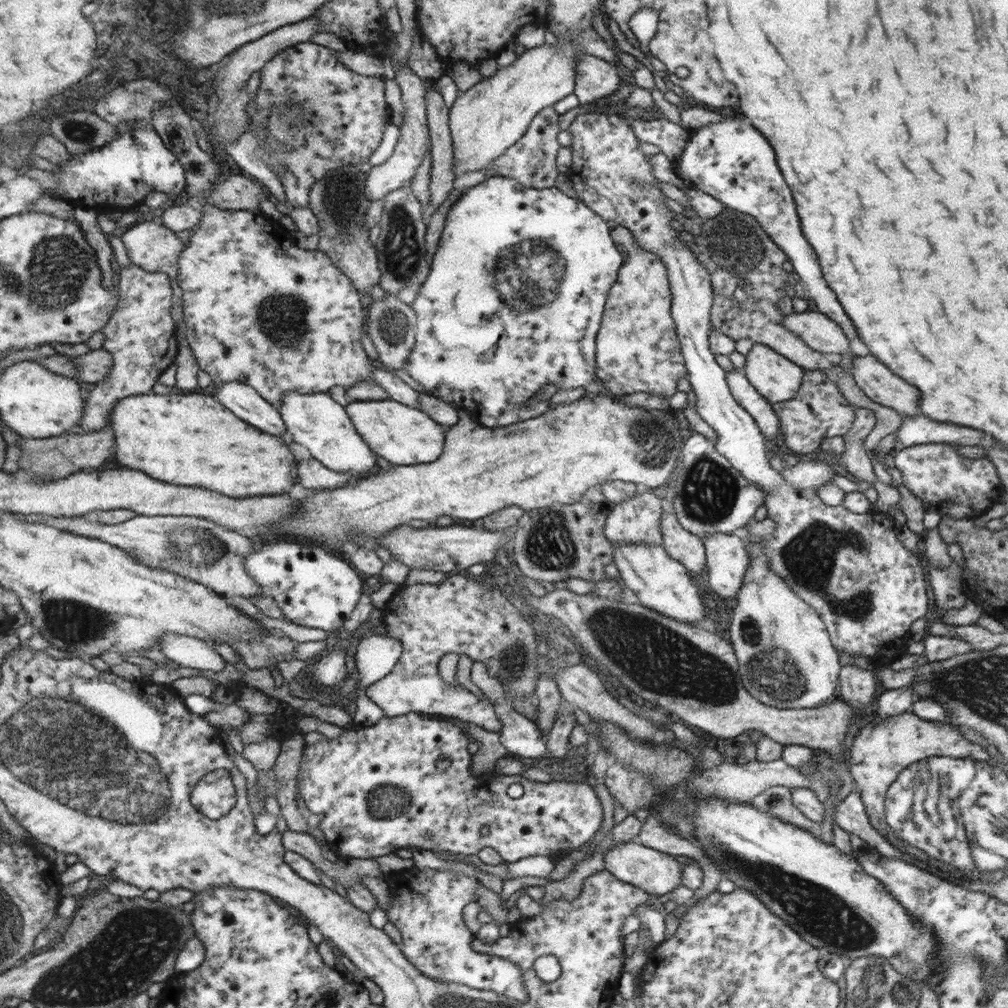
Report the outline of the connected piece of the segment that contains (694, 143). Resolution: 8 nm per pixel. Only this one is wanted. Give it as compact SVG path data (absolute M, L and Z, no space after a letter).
M738 116L726 117L698 130L688 129L688 132L686 148L676 168L677 175L684 183L713 196L726 207L754 216L762 224L764 232L787 253L801 278L800 289L815 302L817 312L838 323L850 341L860 342L842 302L823 276L818 253L803 232L793 194L778 168L775 152L768 140L746 118L741 120Z

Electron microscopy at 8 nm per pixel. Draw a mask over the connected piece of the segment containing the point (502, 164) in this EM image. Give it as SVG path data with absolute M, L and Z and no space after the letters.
M552 107L541 111L527 128L523 138L519 139L514 146L508 148L502 156L499 156L487 168L483 169L494 169L498 176L513 178L526 188L543 189L554 187L554 182L556 182L556 177L559 174L556 170L556 155L558 154L558 149L561 147L556 140L556 136L561 131L558 126L559 116Z

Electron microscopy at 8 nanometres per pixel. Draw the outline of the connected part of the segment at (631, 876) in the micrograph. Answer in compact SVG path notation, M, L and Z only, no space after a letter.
M632 841L610 846L604 854L604 864L604 869L614 873L620 880L627 881L628 884L636 885L657 896L672 892L674 888L682 884L683 880L683 864L676 858Z

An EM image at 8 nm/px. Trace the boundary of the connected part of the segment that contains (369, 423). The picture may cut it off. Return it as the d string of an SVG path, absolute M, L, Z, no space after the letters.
M388 398L386 400L350 400L347 411L360 436L376 455L385 458L391 465L410 466L434 462L443 456L446 448L446 428L411 405Z

